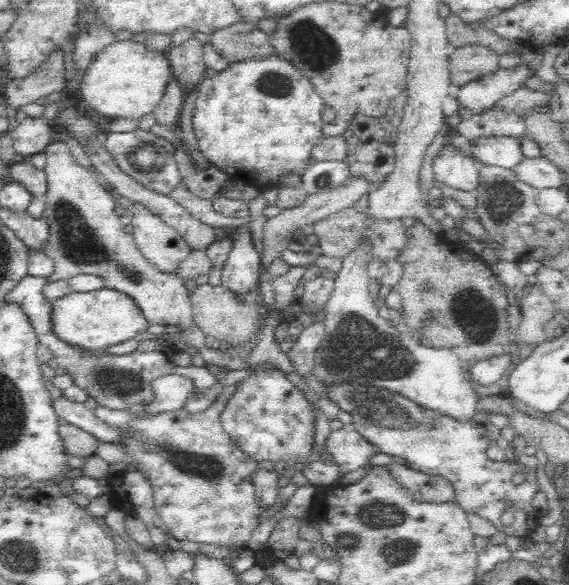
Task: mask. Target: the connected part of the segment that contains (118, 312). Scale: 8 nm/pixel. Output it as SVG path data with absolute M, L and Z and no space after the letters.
M107 287L88 293L70 292L55 302L52 312L51 321L57 337L93 352L131 340L145 332L150 325L130 296Z

